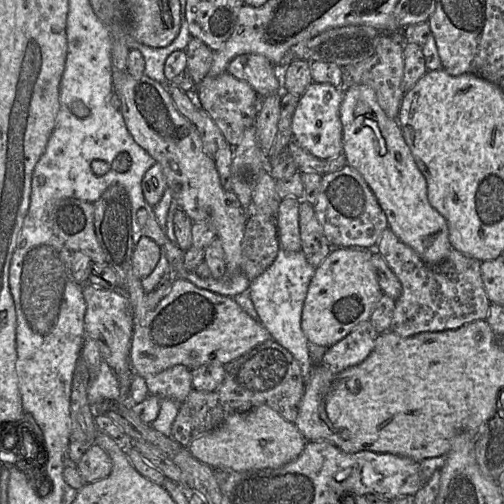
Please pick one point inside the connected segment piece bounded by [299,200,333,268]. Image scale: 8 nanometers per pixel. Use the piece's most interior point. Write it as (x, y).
(314, 245)

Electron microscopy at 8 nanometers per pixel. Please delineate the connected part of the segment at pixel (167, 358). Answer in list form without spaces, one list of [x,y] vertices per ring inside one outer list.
[[[133,267],[127,272],[123,289],[128,294],[133,317],[130,364],[134,374],[143,378],[175,365],[184,365],[190,370],[210,363],[220,363],[225,366],[254,347],[272,339],[268,330],[259,321],[250,317],[233,297],[199,288],[184,278],[178,277],[169,293],[154,308],[146,307],[146,292]]]

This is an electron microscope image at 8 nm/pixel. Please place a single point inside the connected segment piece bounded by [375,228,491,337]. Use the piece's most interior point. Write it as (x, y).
(446, 296)

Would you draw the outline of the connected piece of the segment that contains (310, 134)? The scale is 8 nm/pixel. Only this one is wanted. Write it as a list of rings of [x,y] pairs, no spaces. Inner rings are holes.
[[[312,83],[299,98],[292,117],[293,141],[304,150],[320,159],[328,159],[343,151],[340,106],[344,97],[344,87],[334,87],[328,83]]]

